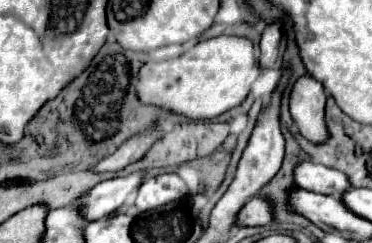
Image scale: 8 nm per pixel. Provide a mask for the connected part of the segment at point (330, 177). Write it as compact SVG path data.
M311 160L299 162L293 170L293 178L295 178L295 184L299 184L299 188L303 188L303 190L329 194L329 196L337 196L337 198L343 194L343 190L349 188L347 176L343 172L331 170L323 164L311 162Z

